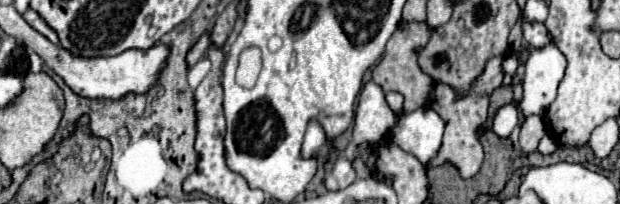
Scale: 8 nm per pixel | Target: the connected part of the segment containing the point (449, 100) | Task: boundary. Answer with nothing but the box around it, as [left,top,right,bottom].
[428,54,504,178]

